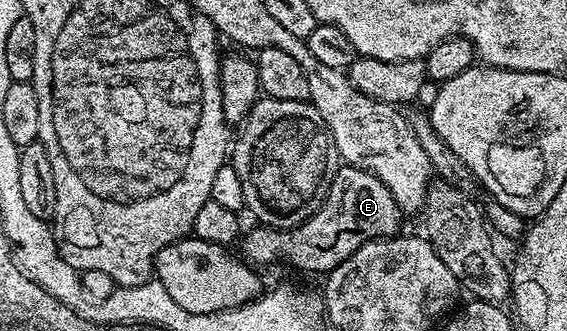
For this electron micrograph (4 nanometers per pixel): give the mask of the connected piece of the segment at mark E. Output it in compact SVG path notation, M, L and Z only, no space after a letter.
M342 164L334 173L330 190L326 193L326 201L307 222L301 222L299 226L294 226L290 230L275 230L272 226L255 225L255 230L250 230L247 234L245 231L240 242L240 247L242 246L240 254L247 263L258 268L270 266L273 262L287 262L298 270L315 270L319 276L322 276L337 268L344 260L348 260L348 256L352 256L356 248L369 242L395 237L401 231L398 229L402 226L402 218L404 211L396 204L396 200L392 200L392 192L384 188L379 178L372 176L366 170Z

